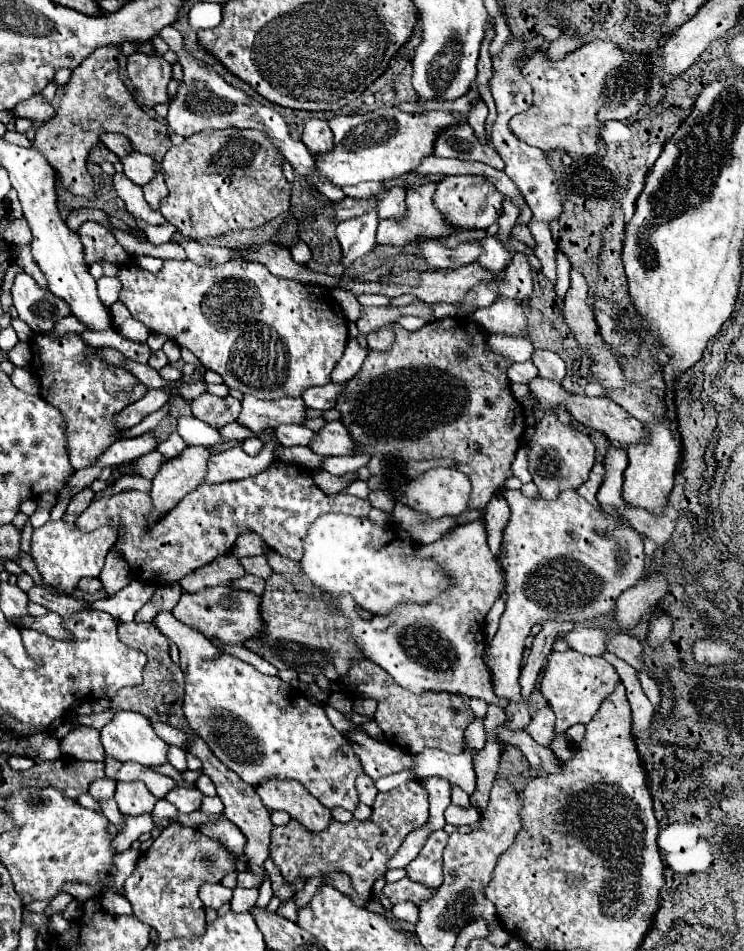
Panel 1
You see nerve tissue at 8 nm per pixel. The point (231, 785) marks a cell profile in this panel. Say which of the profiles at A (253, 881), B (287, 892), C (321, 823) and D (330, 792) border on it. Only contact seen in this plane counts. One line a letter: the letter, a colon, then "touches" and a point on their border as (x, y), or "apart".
A: touches (254, 874)
B: touches (264, 864)
C: touches (260, 799)
D: touches (218, 758)

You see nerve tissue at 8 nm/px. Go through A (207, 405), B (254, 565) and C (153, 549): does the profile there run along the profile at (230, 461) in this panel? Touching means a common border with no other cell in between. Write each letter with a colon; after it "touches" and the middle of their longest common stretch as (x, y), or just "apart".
A: apart
B: apart
C: touches (240, 479)

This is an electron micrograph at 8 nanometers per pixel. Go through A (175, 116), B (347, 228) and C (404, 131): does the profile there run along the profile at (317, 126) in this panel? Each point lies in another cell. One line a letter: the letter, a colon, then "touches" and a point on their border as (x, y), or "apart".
A: touches (307, 149)
B: apart
C: touches (333, 140)

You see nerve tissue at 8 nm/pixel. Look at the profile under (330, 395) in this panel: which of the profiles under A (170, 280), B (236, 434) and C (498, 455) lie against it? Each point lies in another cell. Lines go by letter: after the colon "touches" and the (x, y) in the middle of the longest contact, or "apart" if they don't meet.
A: touches (315, 386)
B: apart
C: touches (339, 395)

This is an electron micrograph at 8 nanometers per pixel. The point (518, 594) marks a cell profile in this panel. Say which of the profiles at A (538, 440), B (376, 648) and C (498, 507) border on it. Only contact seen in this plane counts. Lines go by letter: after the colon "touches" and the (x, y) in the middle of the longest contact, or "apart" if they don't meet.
A: touches (557, 495)
B: touches (491, 675)
C: touches (506, 522)

